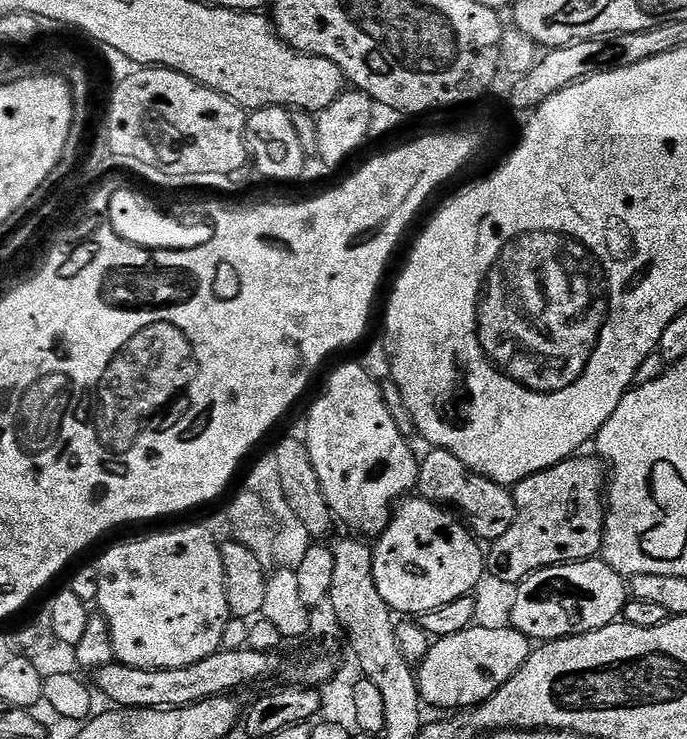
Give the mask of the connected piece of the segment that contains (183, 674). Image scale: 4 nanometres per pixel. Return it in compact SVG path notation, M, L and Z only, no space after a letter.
M224 648L210 654L210 658L202 658L202 662L194 662L194 666L178 670L142 670L113 662L95 669L95 687L100 687L105 698L113 700L111 703L121 708L185 708L215 696L233 693L234 688L242 688L247 683L270 675L280 664L278 656L275 651Z

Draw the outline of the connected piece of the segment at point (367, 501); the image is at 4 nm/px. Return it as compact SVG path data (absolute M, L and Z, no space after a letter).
M360 362L334 369L308 412L306 435L310 462L314 462L314 471L318 474L318 482L322 482L322 494L326 494L333 517L364 538L379 538L388 529L388 521L392 519L398 501L415 489L420 469L417 453L412 453L408 445L409 437L398 430L398 422L394 422L380 393L377 377L372 376L375 375Z

